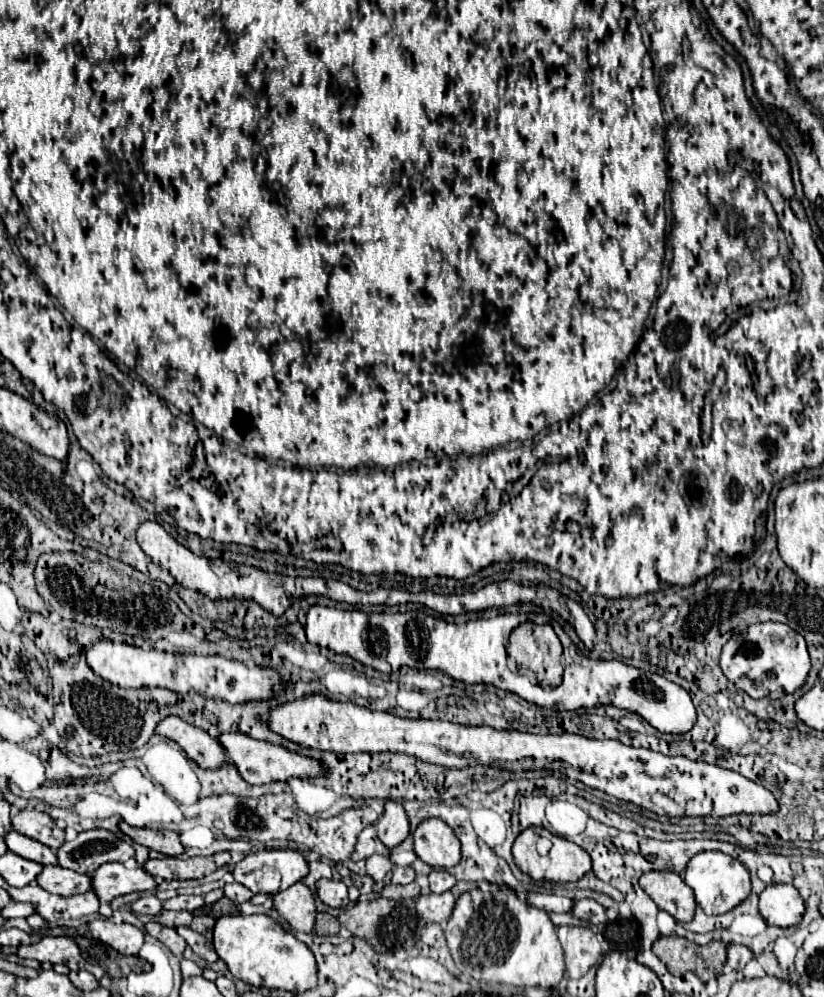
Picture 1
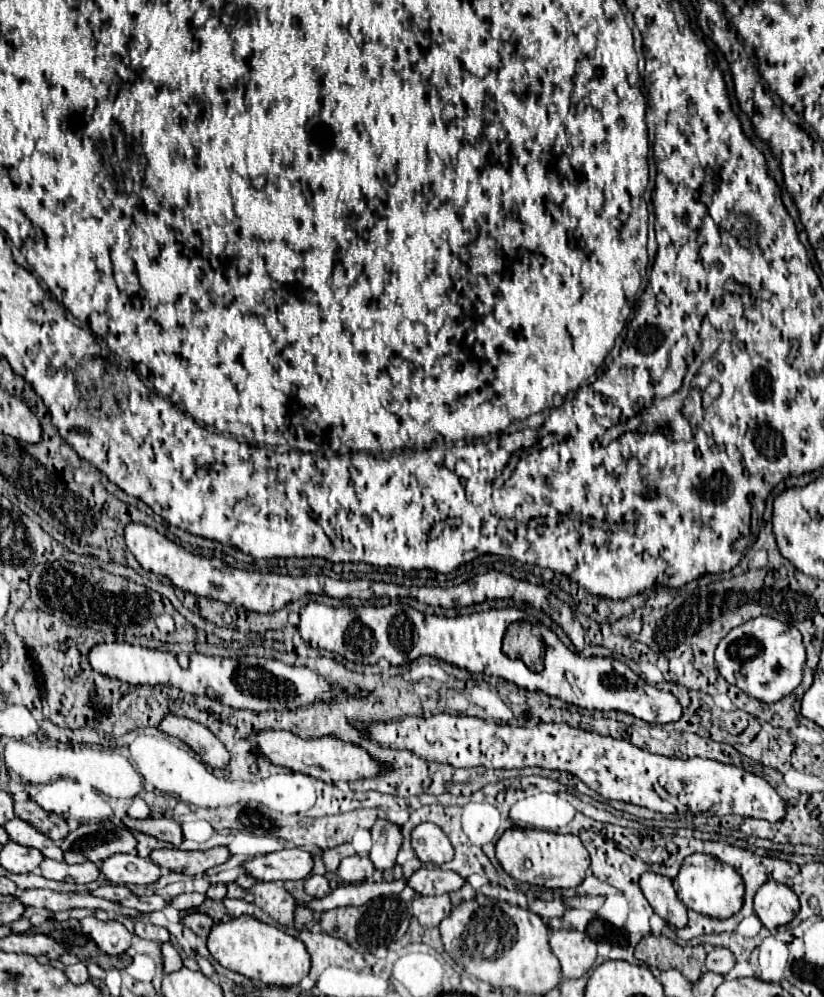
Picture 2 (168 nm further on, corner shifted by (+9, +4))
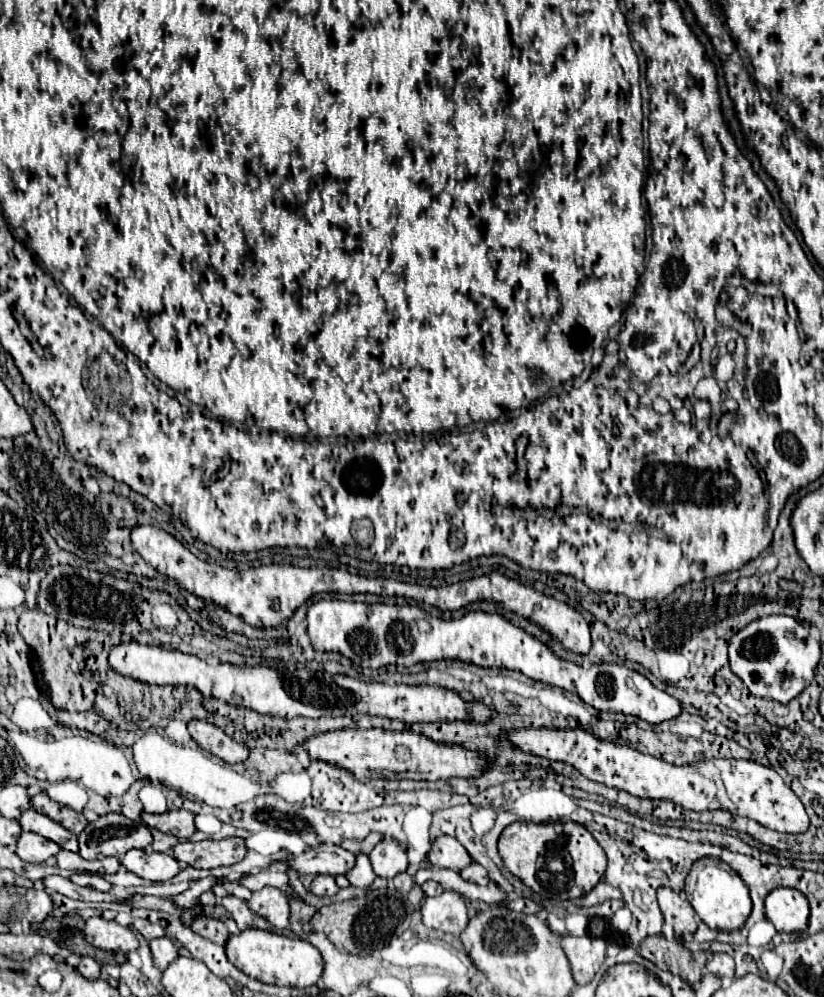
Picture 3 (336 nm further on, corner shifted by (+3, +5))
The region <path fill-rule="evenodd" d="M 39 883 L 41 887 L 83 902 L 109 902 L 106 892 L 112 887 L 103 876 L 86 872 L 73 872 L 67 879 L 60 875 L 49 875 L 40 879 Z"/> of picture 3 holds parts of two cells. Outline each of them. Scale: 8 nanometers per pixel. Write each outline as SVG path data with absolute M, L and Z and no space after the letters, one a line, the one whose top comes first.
M73 872L69 877L73 883L82 887L96 889L99 892L107 892L111 886L108 881L103 879L103 876L86 872Z
M49 875L44 879L40 879L39 883L41 887L45 887L46 889L52 891L58 891L60 894L66 895L66 897L70 897L74 900L81 900L83 902L109 902L106 892L99 892L96 891L96 889L82 887L73 883L71 879L65 879L60 875Z

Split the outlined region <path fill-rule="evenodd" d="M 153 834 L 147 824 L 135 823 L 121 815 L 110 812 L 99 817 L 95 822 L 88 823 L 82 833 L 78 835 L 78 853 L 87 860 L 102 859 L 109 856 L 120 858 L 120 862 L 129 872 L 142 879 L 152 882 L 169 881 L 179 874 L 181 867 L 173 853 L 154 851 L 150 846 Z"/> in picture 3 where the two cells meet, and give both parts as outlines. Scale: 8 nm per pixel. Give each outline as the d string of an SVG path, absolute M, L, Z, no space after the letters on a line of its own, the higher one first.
M110 812L99 817L95 822L88 823L82 833L78 835L78 853L87 860L102 859L109 856L120 858L130 849L150 848L153 843L153 834L147 824L135 823L121 815Z
M153 848L130 849L120 856L120 862L129 872L152 882L169 881L182 871L173 853L154 851Z

